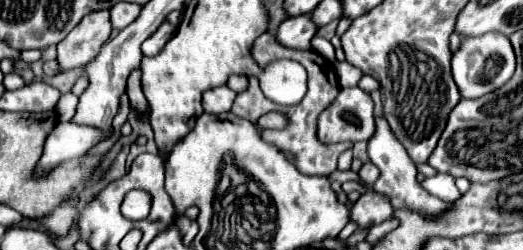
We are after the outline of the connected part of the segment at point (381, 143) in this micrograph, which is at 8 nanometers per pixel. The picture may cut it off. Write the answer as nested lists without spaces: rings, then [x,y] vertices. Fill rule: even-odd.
[[[383,116],[375,118],[375,136],[371,136],[371,140],[367,144],[367,154],[369,154],[369,160],[381,170],[381,176],[373,184],[373,190],[387,196],[391,200],[393,208],[411,208],[423,216],[437,216],[449,208],[449,202],[443,202],[443,200],[427,194],[419,186],[419,182],[415,178],[415,174],[417,174],[415,164],[411,162],[411,158],[407,156],[405,148],[399,144],[399,140],[395,140],[395,134],[391,132],[391,126],[387,124],[387,120]]]

